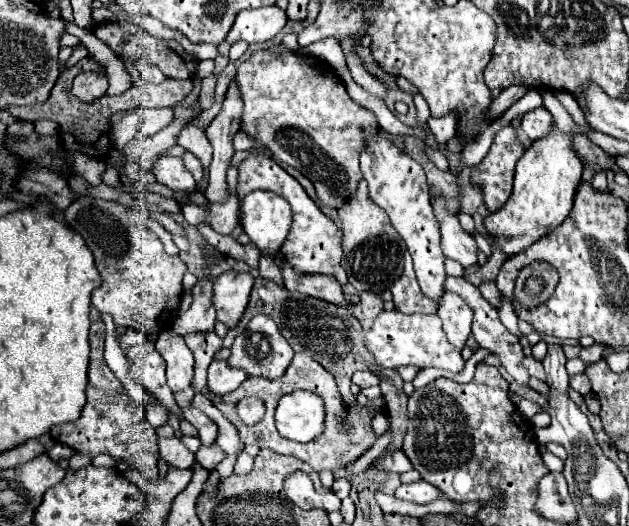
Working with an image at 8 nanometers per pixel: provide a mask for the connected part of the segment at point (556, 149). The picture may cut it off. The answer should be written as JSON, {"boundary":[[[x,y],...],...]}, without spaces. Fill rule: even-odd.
{"boundary":[[[544,92],[544,108],[552,114],[558,126],[552,126],[540,140],[536,140],[516,164],[514,192],[508,202],[486,218],[488,232],[496,238],[508,256],[514,256],[534,244],[538,238],[552,232],[570,214],[576,188],[580,186],[584,162],[574,146],[574,136],[585,134],[565,108],[558,104],[552,92]]]}

